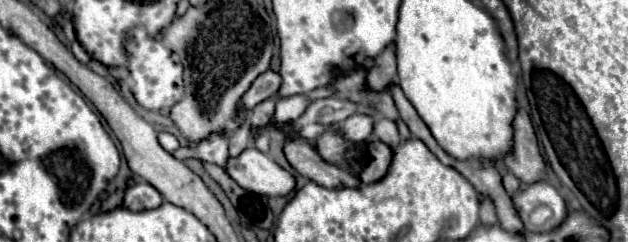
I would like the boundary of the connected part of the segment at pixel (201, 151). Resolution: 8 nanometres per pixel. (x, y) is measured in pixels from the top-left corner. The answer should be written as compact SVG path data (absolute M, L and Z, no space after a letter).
M212 134L208 140L196 144L196 146L174 150L172 156L176 156L178 160L198 158L202 162L212 162L212 164L226 168L226 164L228 164L228 142L226 140L228 138L222 134Z

